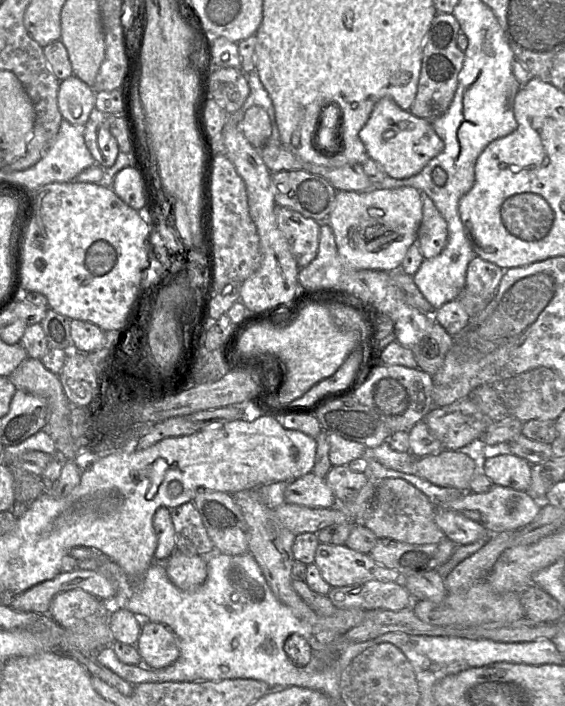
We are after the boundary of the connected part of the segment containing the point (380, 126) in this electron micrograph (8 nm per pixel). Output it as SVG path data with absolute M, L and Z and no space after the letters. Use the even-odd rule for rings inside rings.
M384 97L375 104L367 123L359 132L359 138L369 158L379 163L388 176L398 179L419 173L444 149L444 142L430 122L401 109L389 97Z

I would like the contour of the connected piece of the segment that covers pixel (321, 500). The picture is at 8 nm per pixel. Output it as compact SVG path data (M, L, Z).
M312 471L291 481L284 492L288 504L297 504L311 508L332 507L336 497L325 481Z

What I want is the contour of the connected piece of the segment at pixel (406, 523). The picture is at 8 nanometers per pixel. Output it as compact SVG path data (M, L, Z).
M399 478L376 481L374 494L362 523L378 538L390 538L409 544L433 544L446 538L435 522L434 502L412 484Z

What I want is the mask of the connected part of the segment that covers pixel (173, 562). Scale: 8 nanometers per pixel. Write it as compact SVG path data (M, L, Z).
M175 550L164 563L170 581L182 591L194 591L202 586L208 576L205 556Z

